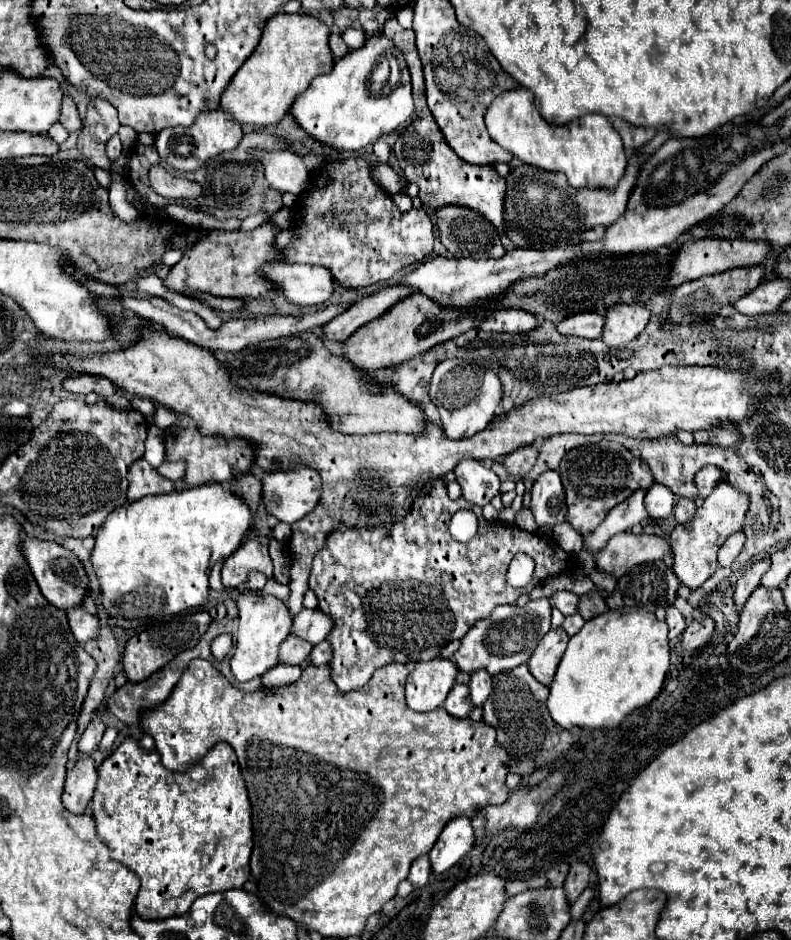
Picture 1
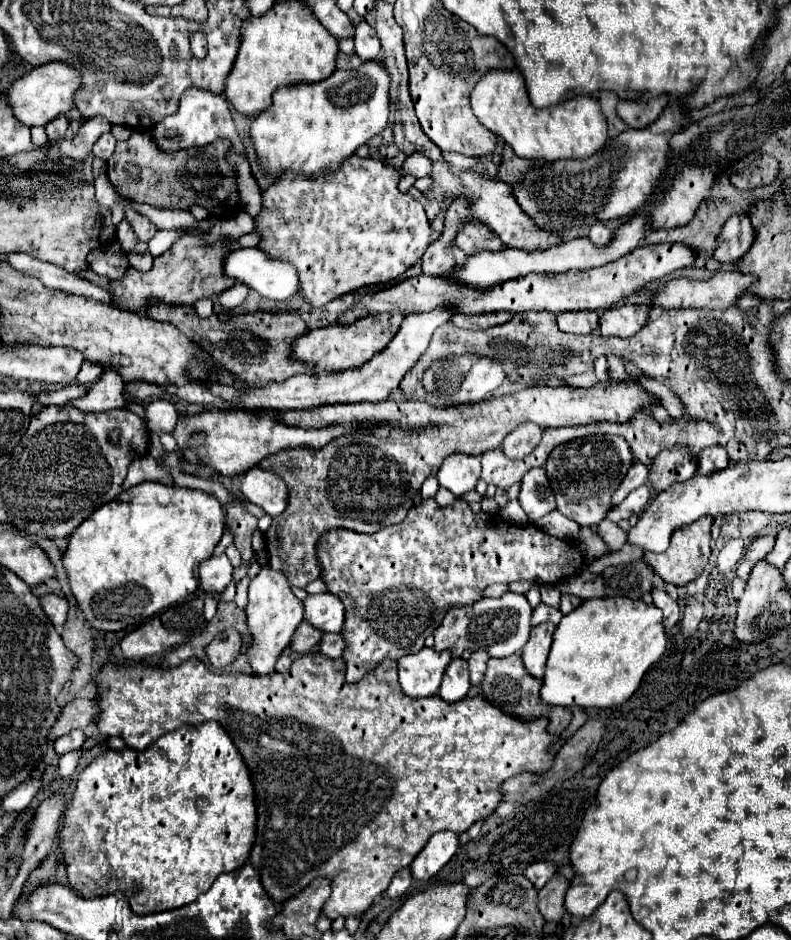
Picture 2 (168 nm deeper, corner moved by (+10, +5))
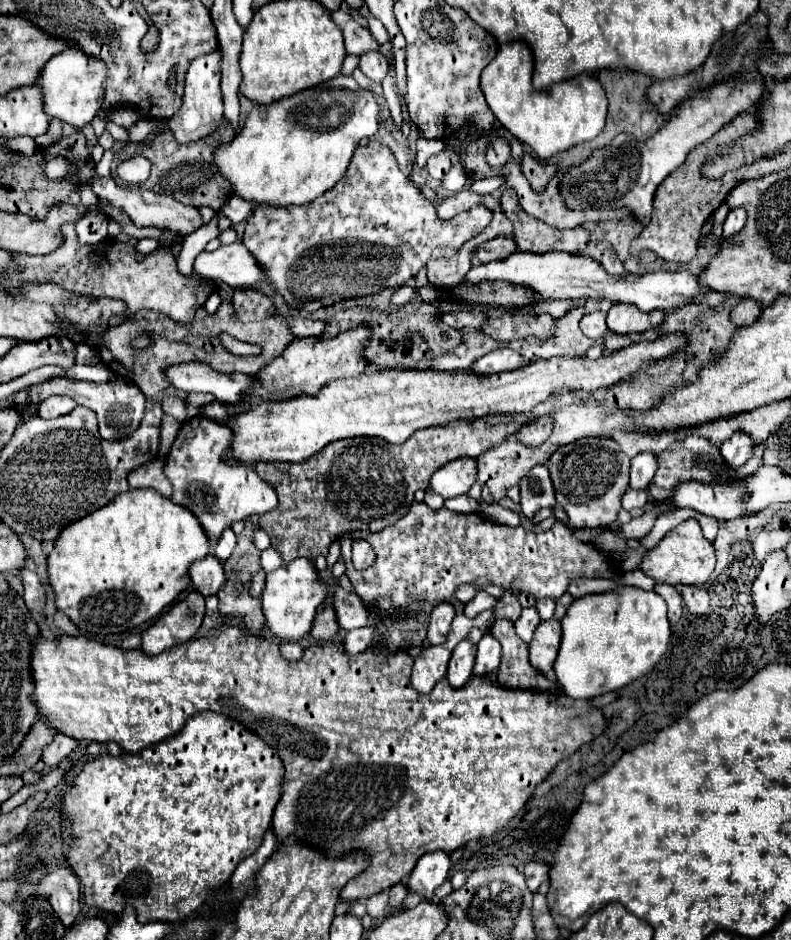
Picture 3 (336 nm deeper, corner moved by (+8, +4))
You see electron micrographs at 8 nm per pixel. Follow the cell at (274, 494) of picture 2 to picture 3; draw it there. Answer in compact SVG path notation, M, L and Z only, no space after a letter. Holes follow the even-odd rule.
M194 417L186 421L170 449L164 471L174 485L172 501L188 507L198 515L212 545L218 543L222 531L232 523L242 521L250 515L264 515L278 507L276 491L270 483L260 479L252 467L228 465L218 459L218 447L230 445L230 429L212 419Z

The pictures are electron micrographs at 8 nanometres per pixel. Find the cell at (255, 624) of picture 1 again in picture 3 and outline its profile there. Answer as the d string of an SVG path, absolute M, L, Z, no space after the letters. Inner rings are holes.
M294 559L292 563L278 567L276 571L266 575L266 587L260 597L262 611L266 617L266 627L282 641L300 641L304 635L308 635L314 613L318 605L324 601L326 591L328 585L324 581L318 581L312 561Z

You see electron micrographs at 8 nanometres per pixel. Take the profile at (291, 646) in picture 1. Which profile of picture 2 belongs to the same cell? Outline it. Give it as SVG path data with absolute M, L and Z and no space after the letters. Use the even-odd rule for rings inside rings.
M304 620L304 622L298 626L298 630L294 632L294 638L292 638L292 642L290 642L290 650L296 652L296 654L304 654L304 652L316 648L316 646L320 644L320 638L322 638L322 636L324 636L322 630L316 630L310 622Z

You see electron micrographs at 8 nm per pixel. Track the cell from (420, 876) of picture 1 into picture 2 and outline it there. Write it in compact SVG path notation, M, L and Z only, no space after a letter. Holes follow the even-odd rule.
M400 870L400 872L396 874L396 878L392 880L392 884L388 886L388 890L386 890L388 896L390 896L390 898L402 896L402 894L408 890L410 882L412 882L412 874L410 874L410 870Z

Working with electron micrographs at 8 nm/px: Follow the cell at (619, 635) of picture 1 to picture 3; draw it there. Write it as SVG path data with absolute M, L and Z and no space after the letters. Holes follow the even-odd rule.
M630 587L624 593L612 591L576 599L560 625L562 643L554 673L560 691L572 699L594 699L642 679L660 661L670 643L664 599L638 587Z

